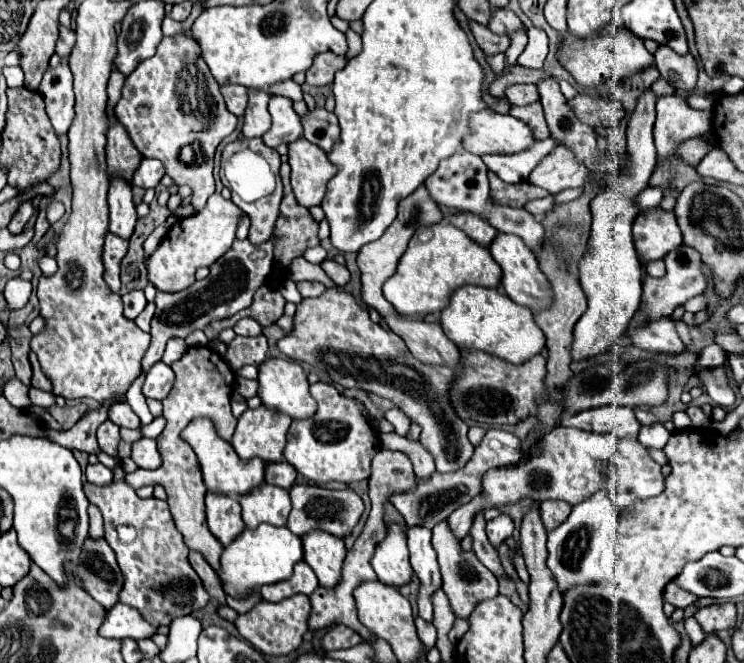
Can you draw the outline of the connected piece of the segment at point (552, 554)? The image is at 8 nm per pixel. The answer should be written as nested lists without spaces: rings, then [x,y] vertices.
[[[599,491],[591,499],[575,505],[567,521],[549,533],[547,567],[551,569],[551,575],[561,593],[577,585],[603,581],[601,557],[607,549],[611,549],[611,545],[615,545],[615,529],[617,529],[615,507],[609,495],[605,495],[605,491]]]

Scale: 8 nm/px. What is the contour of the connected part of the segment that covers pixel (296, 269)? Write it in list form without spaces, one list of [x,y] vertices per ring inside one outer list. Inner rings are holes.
[[[303,257],[293,259],[293,263],[289,265],[289,279],[299,283],[299,281],[319,281],[325,287],[335,287],[335,283],[327,277],[327,273],[321,269],[321,265],[313,265],[309,261],[305,261]]]

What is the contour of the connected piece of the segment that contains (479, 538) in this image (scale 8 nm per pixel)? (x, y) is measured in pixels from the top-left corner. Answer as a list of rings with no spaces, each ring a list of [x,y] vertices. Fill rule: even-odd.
[[[479,511],[479,513],[475,515],[473,527],[471,527],[471,531],[469,531],[469,535],[471,535],[471,539],[473,539],[473,551],[475,551],[477,559],[479,559],[491,573],[495,573],[495,575],[505,575],[505,573],[503,573],[503,567],[501,567],[501,563],[499,563],[499,555],[497,555],[497,551],[491,547],[487,535],[485,535],[485,523],[487,523],[487,521],[485,521],[485,517],[483,517],[483,511]]]

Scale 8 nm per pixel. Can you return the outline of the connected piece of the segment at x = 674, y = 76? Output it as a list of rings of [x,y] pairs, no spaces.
[[[661,45],[655,53],[655,65],[667,81],[675,85],[677,91],[691,91],[697,81],[697,61],[691,53],[677,55],[673,49]]]

